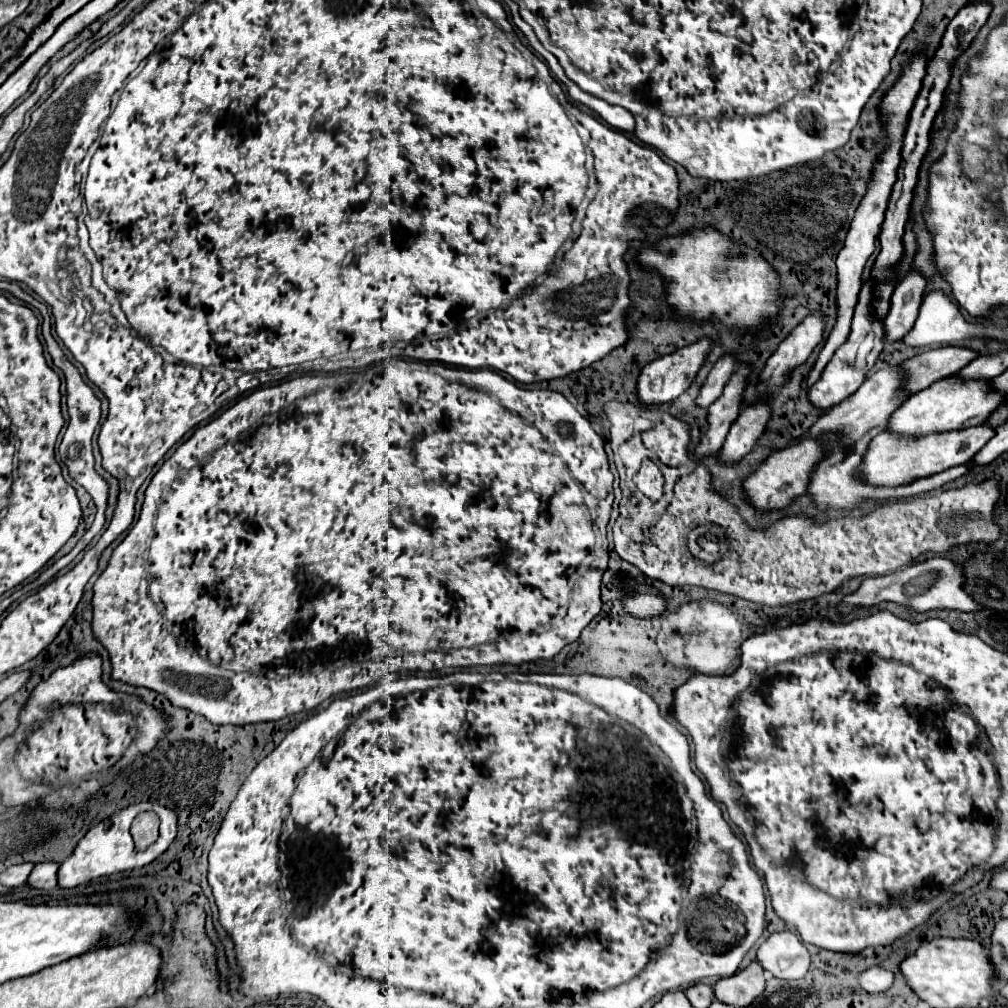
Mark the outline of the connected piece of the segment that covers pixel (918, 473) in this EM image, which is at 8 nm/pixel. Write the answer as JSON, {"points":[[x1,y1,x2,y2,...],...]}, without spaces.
{"points":[[985,423,967,427,963,431,943,431,939,435,921,435,919,439,907,439,907,435,895,435,893,431,885,431,885,433,877,435,869,445,867,455,859,467,861,479,867,483,889,485,889,487,907,485,919,477,935,475,943,469,971,461,973,455,993,435,995,435,995,431,991,431,991,427,987,427]]}

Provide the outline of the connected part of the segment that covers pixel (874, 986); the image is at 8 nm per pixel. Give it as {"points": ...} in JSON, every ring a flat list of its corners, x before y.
{"points":[[869,967,863,973,859,973,859,985,867,993,887,991,893,985,893,973,885,971,881,967]]}

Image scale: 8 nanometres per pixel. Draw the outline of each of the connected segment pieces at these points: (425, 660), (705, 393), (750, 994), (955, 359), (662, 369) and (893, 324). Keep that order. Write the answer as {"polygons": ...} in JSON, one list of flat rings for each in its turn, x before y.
{"polygons":[[[392,359,379,361,381,365,367,365,359,371,347,371,337,375,303,375,291,381,285,381,275,387,265,387,249,393,229,409,225,409,219,417,211,419,209,423,195,429,195,433,177,447,177,451,161,465,161,469,151,479,139,521,131,527,127,537,115,547,105,571,93,585,93,637,109,651,111,659,111,679,123,681,133,687,147,687,157,691,169,699,173,707,187,709,193,713,203,715,215,725,247,725,259,721,277,721,301,711,313,711,323,701,331,699,333,695,367,687,385,673,413,673,438,671,448,667,477,667,477,665,521,665,537,659,553,659,565,645,577,641,583,627,591,623,593,617,601,611,601,597,599,585,603,569,607,569,607,523,611,517,613,507,613,473,609,469,607,453,603,449,603,439,591,429,591,423,557,391,551,389,523,389,501,374,491,369,451,369,439,367,433,363,416,360]],[[723,355,723,357,715,363,715,367,711,369,705,385,701,387,701,393,699,393,699,397,697,397,697,405,709,407,709,405,721,395,725,383,727,383,727,381,731,379,731,375,733,375,733,371,735,371,735,359,733,359,733,355]],[[753,961,743,971,723,977,715,985,715,999,733,1007,749,1007,765,991,763,967]],[[939,347,939,349,929,349,923,351,903,363,905,373,905,389,913,393,933,385,939,379,951,377,959,373,967,363,971,363,979,353,967,347]],[[699,339,697,343,691,343,671,355,665,355,653,363,649,363,647,367,643,367,637,389,639,389,639,401,645,405,657,405,657,403,667,403,673,401,675,397,679,397,697,377,699,369,703,367,709,351,713,347,711,339]],[[911,271,905,279,901,279,891,295,889,301,889,311,885,317,885,341,895,341,895,339,903,339,915,319,917,319,917,311,923,299,923,291,925,291,925,277,919,271]]]}

